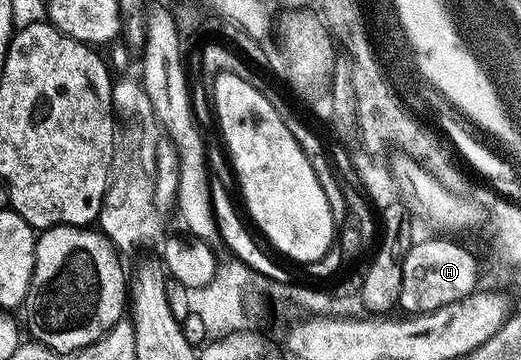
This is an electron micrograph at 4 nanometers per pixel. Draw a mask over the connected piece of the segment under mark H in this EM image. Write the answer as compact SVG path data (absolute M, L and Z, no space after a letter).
M417 240L406 255L402 267L402 295L399 303L399 308L405 309L405 314L433 313L477 292L476 276L480 273L476 266L477 254L455 240L436 240L440 241Z

